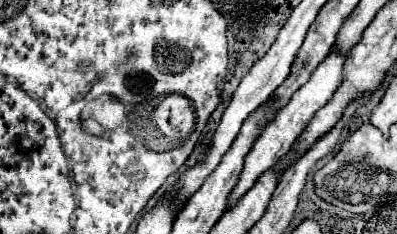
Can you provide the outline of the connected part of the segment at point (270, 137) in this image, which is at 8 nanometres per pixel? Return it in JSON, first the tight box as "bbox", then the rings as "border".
{"bbox":[229,50,347,204],"border":[[[337,50],[329,52],[327,58],[313,72],[313,76],[309,78],[309,82],[303,84],[291,96],[289,104],[285,108],[281,108],[281,116],[277,116],[277,120],[273,120],[273,124],[269,124],[269,128],[265,128],[265,136],[261,136],[261,140],[257,140],[257,144],[253,146],[253,152],[249,152],[249,156],[245,158],[245,168],[243,168],[241,176],[239,176],[237,188],[229,196],[229,204],[233,204],[233,200],[241,198],[253,186],[253,180],[257,180],[257,176],[261,176],[261,172],[265,172],[265,168],[277,164],[277,160],[281,156],[285,156],[285,152],[289,152],[289,144],[293,144],[293,140],[297,140],[297,136],[305,130],[305,126],[315,116],[315,112],[319,108],[323,108],[333,98],[335,90],[343,82],[343,66],[345,66],[345,60],[347,60],[347,54],[341,54]]]}

